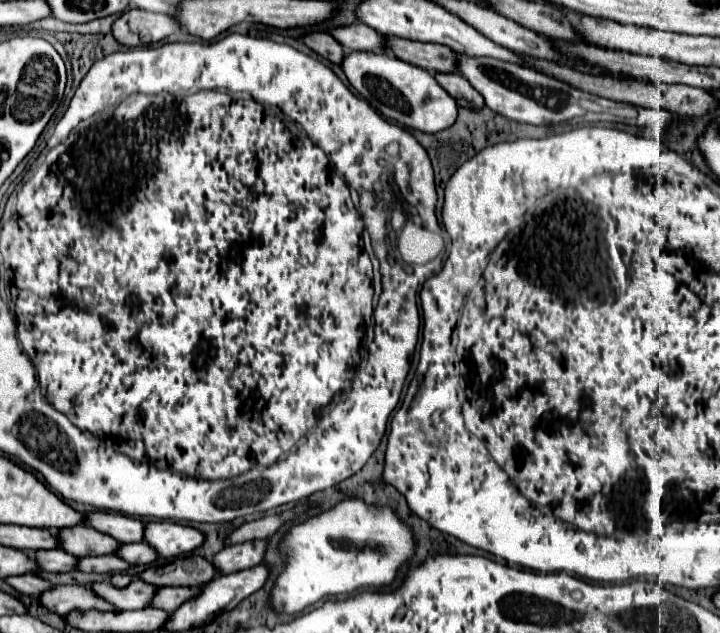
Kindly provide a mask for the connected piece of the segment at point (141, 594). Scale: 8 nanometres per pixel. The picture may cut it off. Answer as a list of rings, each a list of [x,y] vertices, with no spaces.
[[[132,580],[126,588],[116,588],[106,582],[94,582],[88,588],[118,610],[140,610],[148,606],[148,598],[152,598],[152,594],[156,592],[156,588],[140,580]]]

